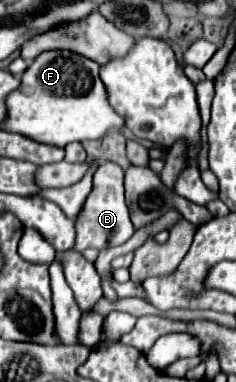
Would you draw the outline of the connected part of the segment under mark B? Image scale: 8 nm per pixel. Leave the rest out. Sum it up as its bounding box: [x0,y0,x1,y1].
[74,162,134,252]

